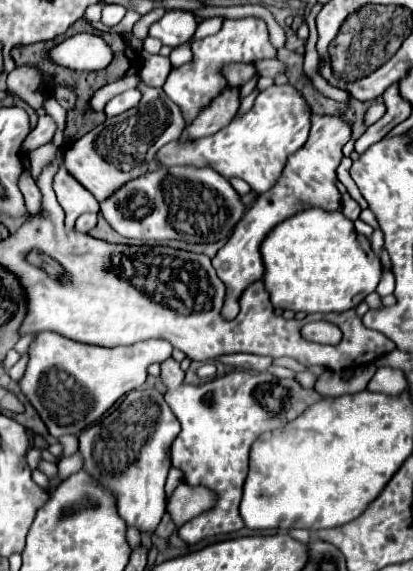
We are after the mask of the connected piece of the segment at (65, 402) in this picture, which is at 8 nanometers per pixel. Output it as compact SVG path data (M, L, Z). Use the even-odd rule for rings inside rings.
M43 330L37 332L31 346L29 346L29 364L23 380L19 382L21 392L31 402L31 406L37 410L41 420L45 422L51 436L59 438L63 434L79 434L89 424L99 420L121 396L125 396L131 390L137 390L145 378L147 368L155 362L163 362L171 356L173 346L165 340L145 340L137 342L133 346L115 346L115 348L101 348L91 344L81 344L75 340L69 340L61 334Z

